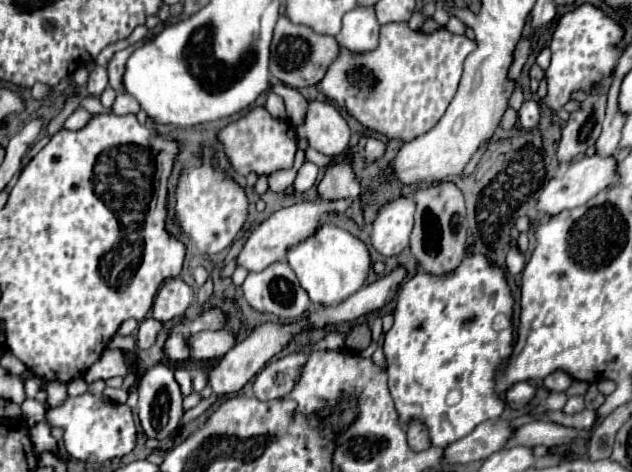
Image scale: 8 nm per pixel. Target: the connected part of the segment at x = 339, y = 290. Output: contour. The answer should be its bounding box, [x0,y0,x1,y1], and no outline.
[286,223,372,305]

